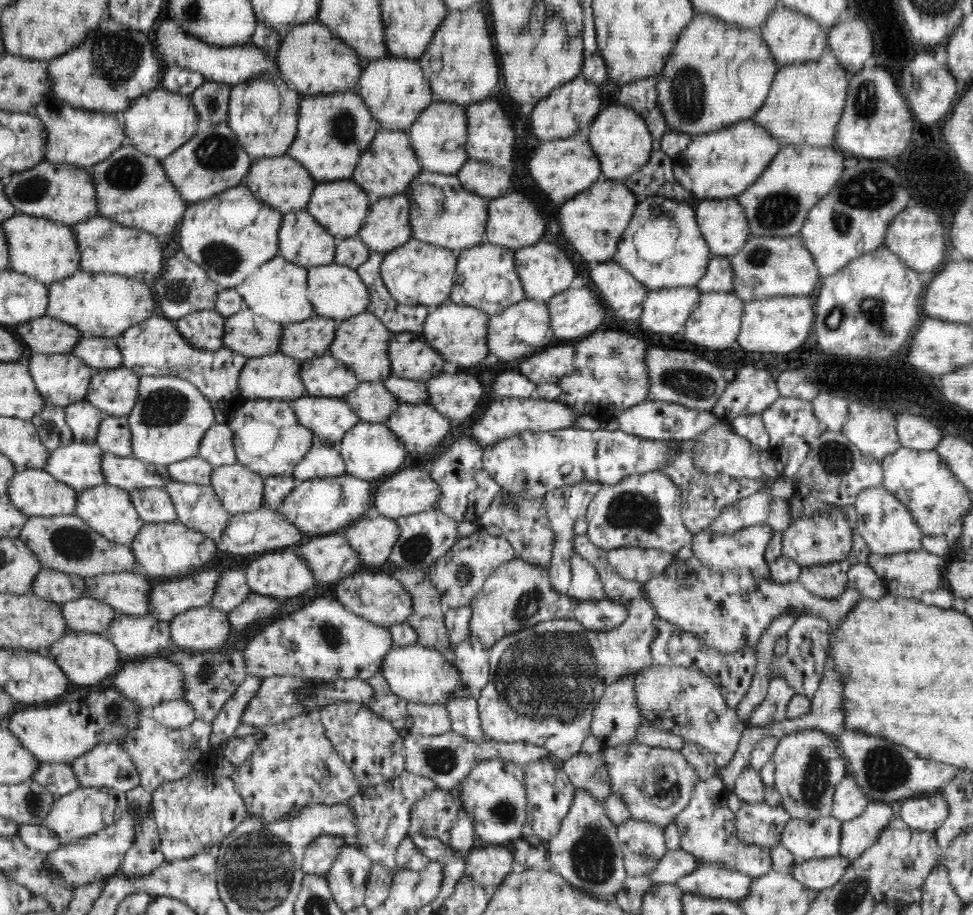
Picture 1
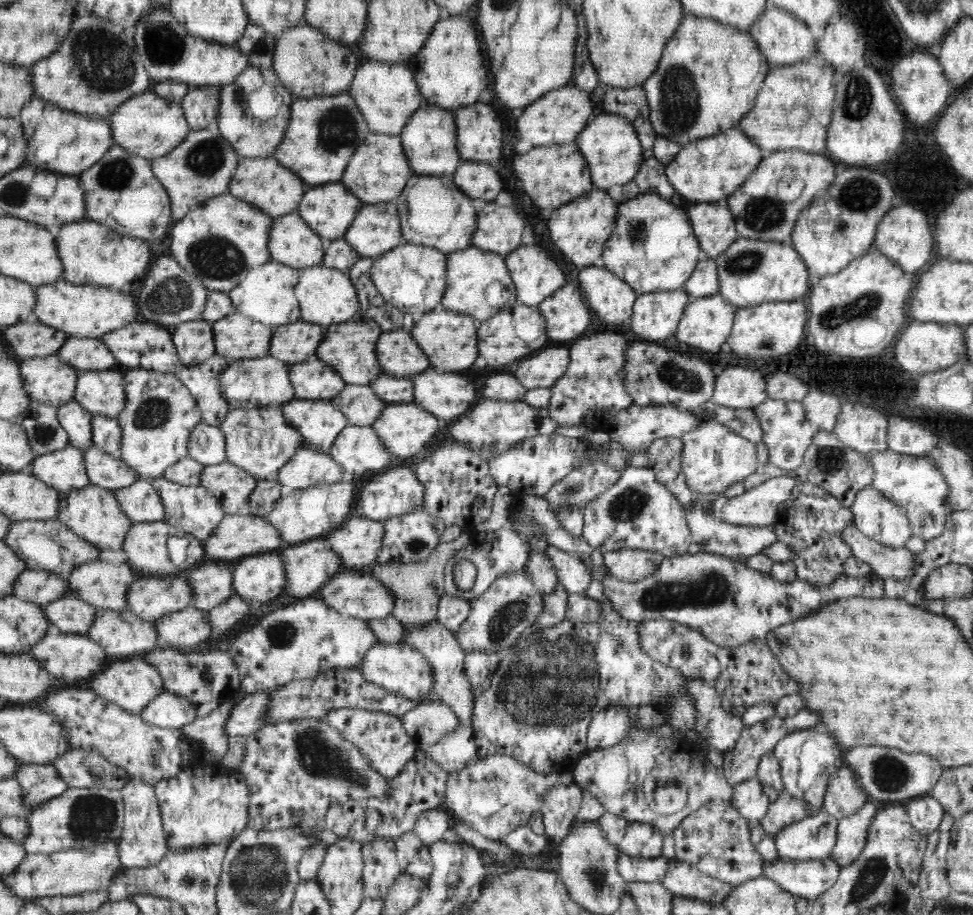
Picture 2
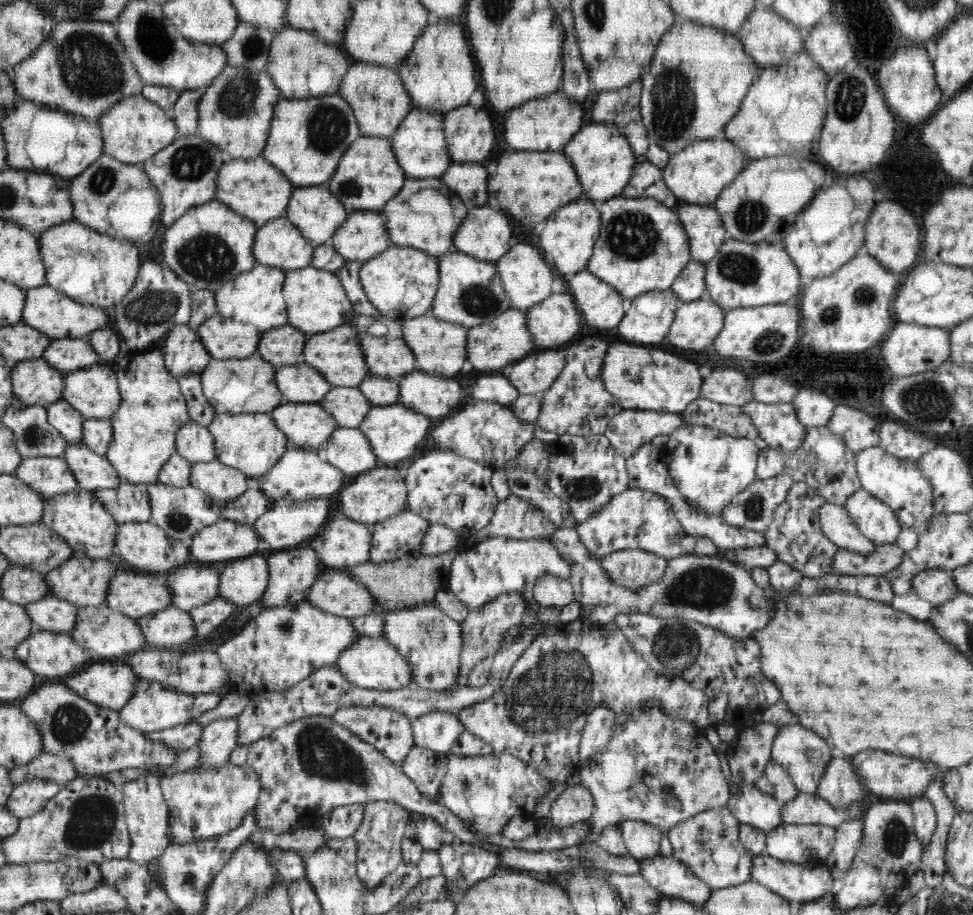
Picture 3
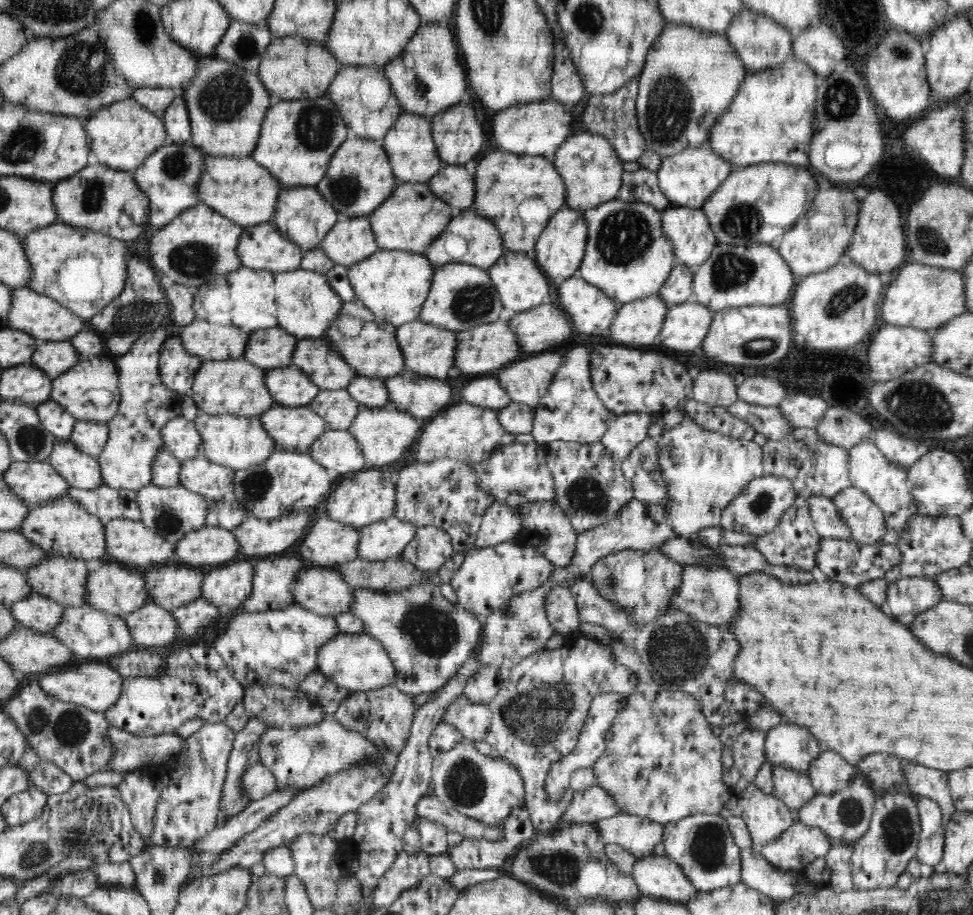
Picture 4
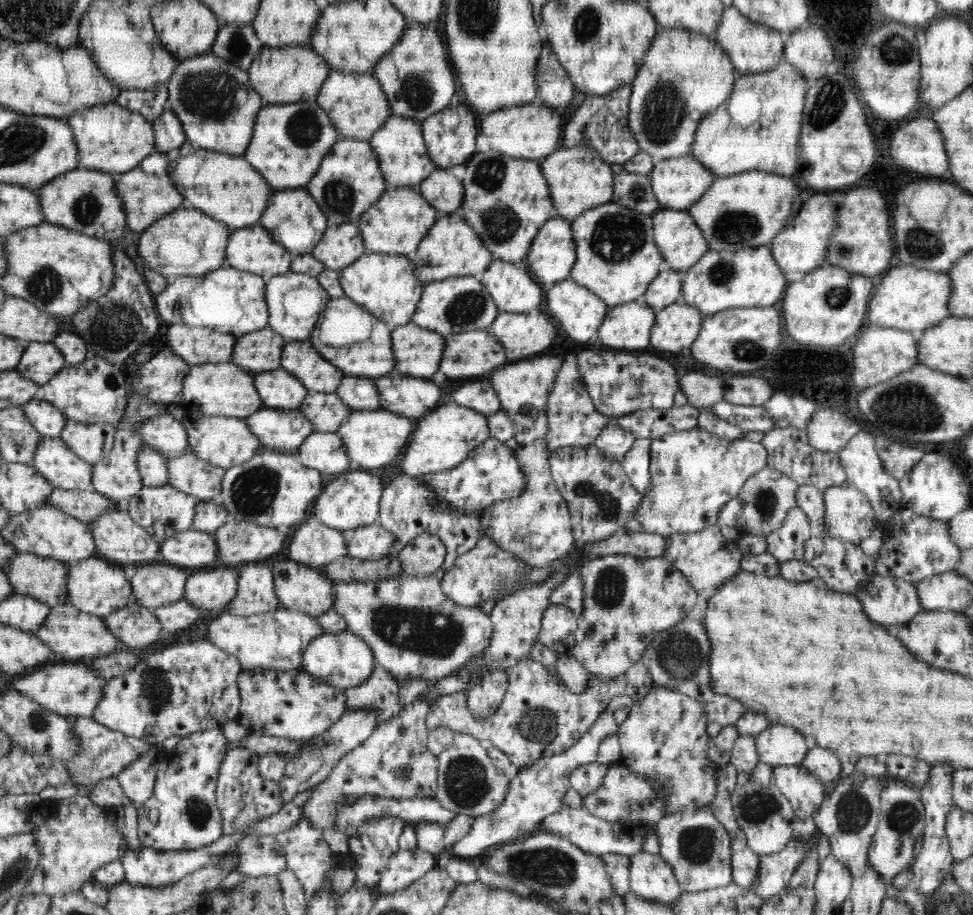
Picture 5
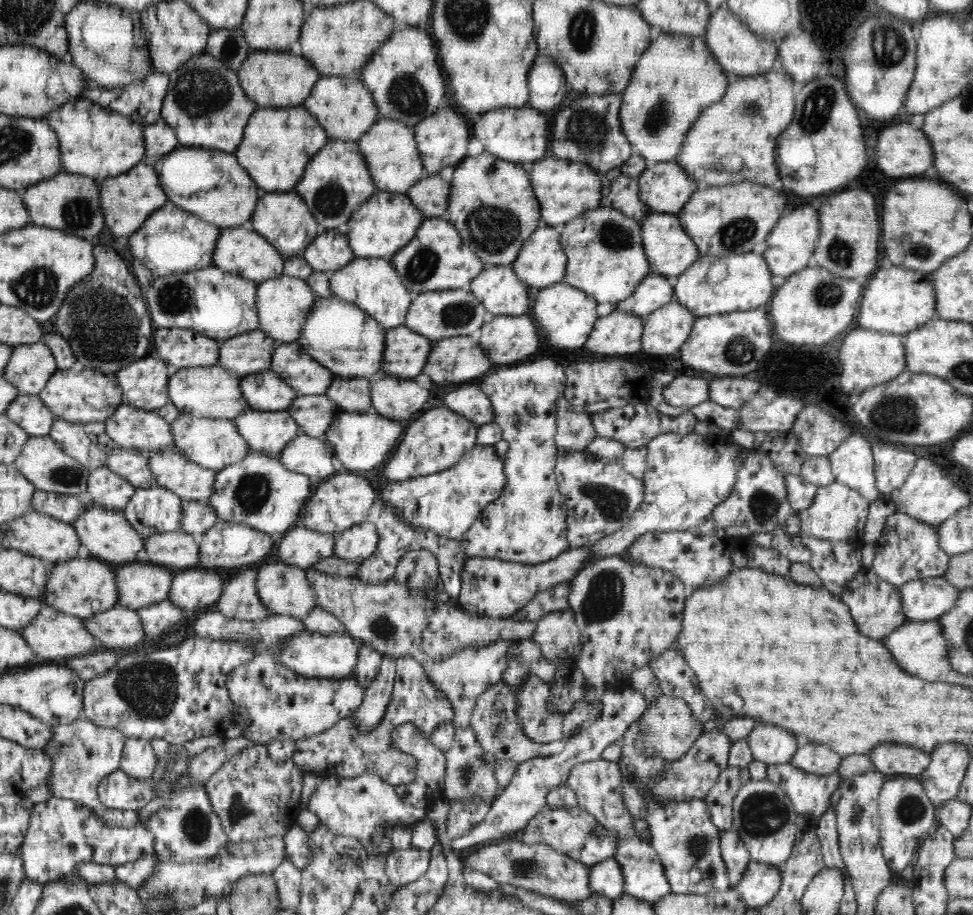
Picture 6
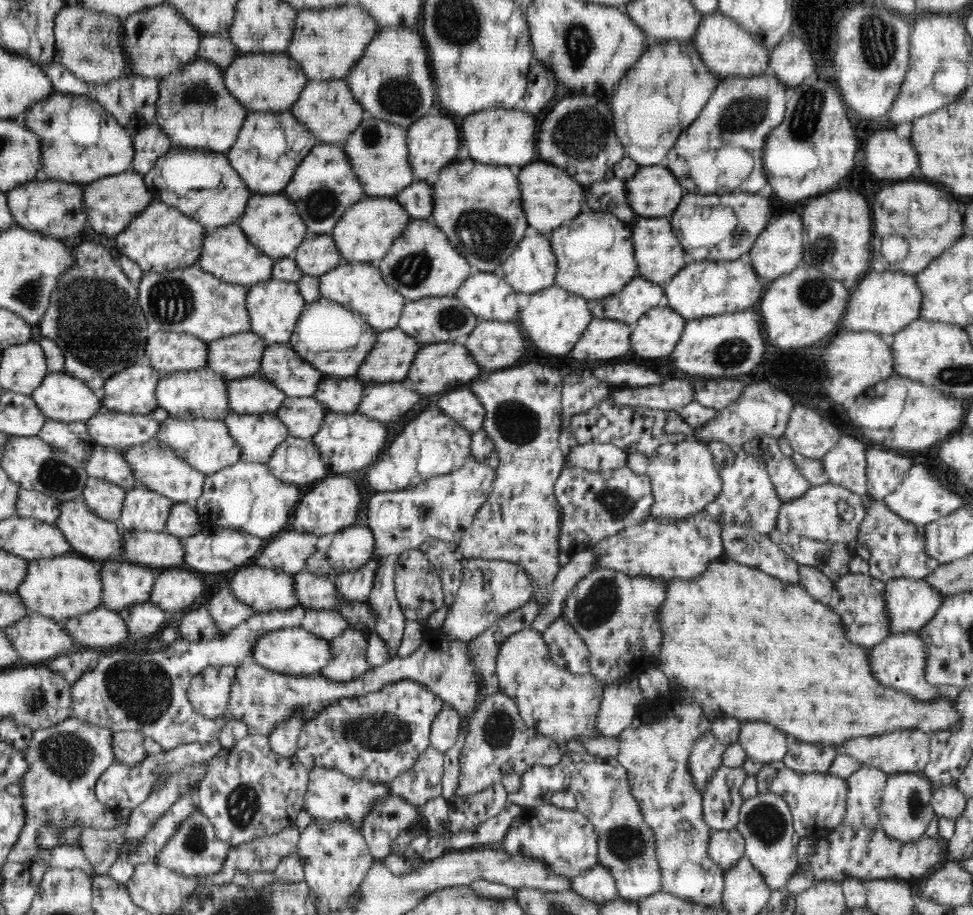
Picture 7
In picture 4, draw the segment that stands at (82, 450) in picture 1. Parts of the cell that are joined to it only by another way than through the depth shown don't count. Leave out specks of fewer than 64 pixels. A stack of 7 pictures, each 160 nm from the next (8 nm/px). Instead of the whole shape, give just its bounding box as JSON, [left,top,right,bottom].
[2,461,71,507]

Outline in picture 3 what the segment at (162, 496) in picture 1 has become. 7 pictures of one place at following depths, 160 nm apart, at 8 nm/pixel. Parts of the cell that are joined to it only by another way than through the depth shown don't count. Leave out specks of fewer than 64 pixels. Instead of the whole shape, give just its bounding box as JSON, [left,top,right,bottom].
[95,482,152,525]

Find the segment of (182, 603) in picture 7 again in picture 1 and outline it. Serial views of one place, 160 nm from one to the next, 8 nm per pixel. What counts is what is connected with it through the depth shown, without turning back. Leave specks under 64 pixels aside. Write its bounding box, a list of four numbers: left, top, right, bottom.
[246,550,318,599]

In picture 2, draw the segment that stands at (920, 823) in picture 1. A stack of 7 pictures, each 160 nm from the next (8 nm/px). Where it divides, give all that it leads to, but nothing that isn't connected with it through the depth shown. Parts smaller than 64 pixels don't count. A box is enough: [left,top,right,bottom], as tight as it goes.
[905,794,945,837]

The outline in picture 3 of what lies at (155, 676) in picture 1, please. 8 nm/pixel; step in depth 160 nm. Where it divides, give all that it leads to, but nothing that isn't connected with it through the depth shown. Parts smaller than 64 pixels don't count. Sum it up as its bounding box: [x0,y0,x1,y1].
[63,662,138,711]

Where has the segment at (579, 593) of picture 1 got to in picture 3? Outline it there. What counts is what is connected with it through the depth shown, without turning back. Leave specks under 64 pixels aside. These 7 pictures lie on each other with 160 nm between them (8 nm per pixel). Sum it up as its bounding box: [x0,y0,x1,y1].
[445,538,570,610]

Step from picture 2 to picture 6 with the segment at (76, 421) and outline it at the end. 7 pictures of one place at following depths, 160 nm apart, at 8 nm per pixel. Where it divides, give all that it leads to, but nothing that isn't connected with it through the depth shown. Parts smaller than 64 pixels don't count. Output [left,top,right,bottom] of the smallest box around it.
[5,394,56,437]

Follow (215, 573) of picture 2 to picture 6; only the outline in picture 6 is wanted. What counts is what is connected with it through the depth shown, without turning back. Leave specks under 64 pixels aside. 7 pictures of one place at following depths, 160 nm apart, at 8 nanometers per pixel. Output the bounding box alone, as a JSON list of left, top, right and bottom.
[116,563,175,610]

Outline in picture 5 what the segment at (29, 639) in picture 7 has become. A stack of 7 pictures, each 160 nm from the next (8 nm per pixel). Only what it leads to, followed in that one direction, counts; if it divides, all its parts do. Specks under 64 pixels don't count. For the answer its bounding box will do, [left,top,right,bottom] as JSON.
[38,605,120,660]

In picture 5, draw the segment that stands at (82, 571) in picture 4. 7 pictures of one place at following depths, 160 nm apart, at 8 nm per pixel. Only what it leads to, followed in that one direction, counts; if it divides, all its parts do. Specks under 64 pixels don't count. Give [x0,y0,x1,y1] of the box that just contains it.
[3,553,69,608]

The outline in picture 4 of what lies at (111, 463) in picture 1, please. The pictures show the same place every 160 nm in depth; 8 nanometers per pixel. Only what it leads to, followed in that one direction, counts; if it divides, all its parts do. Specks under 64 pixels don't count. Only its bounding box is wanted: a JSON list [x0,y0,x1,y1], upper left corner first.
[47,440,104,490]

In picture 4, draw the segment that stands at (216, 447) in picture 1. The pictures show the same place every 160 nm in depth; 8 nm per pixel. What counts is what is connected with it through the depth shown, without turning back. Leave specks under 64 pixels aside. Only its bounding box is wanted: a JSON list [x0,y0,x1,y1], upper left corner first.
[160,416,202,461]

